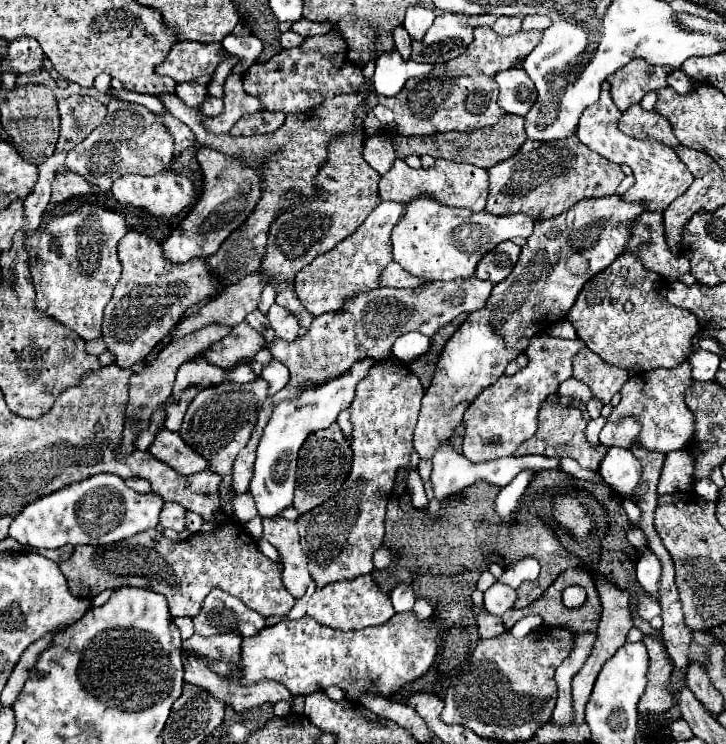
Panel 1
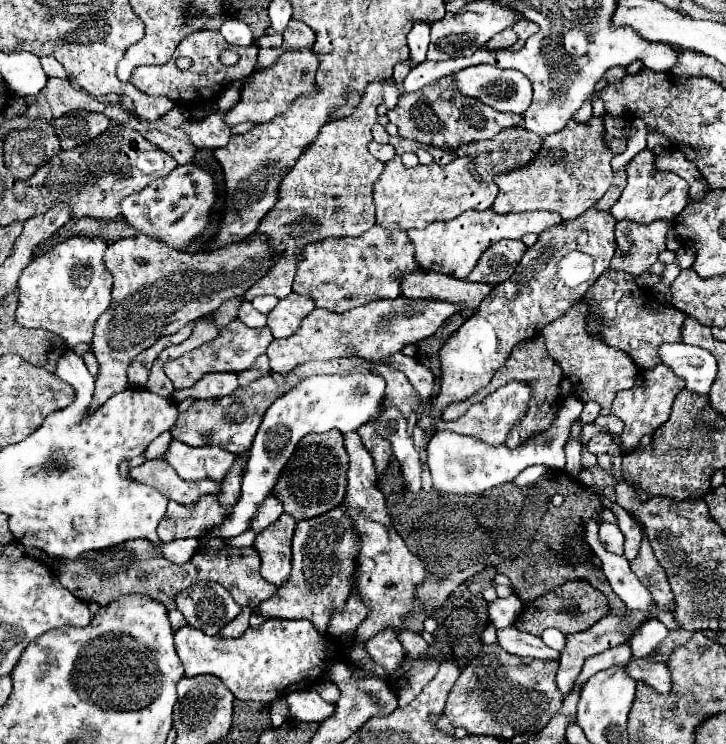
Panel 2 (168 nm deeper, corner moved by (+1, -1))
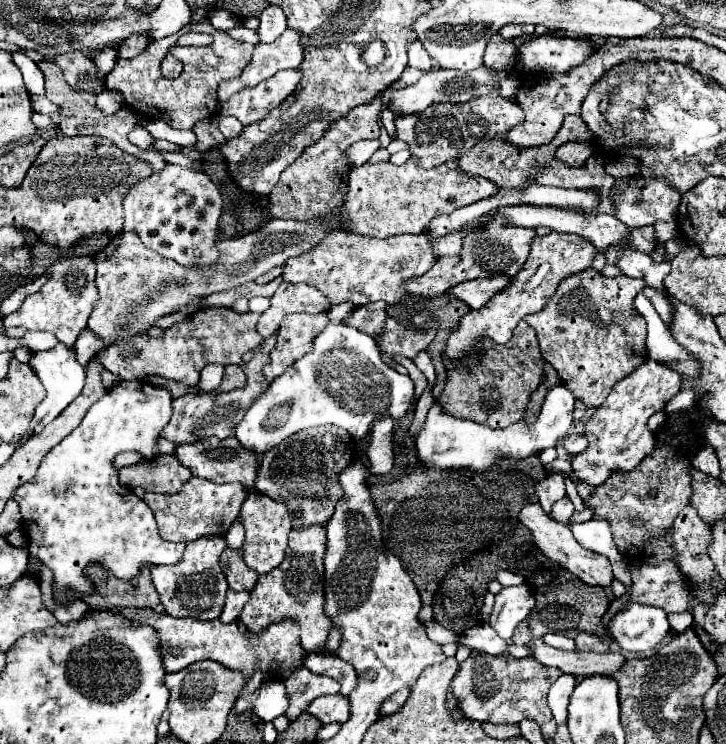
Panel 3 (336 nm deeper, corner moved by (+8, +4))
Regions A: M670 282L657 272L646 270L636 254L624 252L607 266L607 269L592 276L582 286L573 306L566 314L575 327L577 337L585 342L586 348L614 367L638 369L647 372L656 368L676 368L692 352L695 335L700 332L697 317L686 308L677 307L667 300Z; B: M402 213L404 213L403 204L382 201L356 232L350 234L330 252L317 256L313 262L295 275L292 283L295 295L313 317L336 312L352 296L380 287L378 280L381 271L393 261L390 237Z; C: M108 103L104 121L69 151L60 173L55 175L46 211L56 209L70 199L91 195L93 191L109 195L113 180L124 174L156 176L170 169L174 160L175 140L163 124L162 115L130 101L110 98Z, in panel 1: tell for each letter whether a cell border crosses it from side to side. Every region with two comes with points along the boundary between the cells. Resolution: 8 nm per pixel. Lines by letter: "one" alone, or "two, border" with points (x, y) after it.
A: one
B: one
C: two, border (61, 171), (71, 169), (76, 173), (80, 173), (94, 190)

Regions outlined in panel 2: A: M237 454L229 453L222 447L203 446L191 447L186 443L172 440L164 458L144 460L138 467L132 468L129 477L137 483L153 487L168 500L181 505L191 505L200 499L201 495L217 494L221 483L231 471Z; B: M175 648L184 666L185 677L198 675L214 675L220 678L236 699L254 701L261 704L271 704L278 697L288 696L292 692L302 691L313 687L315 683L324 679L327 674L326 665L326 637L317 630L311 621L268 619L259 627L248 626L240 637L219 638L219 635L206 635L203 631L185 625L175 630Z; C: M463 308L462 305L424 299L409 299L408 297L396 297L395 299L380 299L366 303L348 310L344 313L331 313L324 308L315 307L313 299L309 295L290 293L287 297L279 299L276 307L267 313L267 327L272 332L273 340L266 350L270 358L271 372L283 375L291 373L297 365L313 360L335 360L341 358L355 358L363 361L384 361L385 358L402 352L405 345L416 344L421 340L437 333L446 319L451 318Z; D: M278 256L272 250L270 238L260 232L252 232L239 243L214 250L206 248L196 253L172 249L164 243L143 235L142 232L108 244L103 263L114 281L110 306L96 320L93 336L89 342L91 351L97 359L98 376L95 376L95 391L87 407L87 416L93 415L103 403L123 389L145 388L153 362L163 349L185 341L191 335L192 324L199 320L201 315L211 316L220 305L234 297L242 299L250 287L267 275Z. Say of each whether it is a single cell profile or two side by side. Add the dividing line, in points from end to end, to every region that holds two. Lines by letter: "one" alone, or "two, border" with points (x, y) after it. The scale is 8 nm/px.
A: two, border (162, 458), (184, 480), (211, 478), (220, 483)
B: one
C: two, border (315, 307), (299, 322), (299, 325), (290, 334), (283, 338), (273, 339)
D: two, border (191, 325), (186, 323), (144, 348), (126, 367), (130, 386)

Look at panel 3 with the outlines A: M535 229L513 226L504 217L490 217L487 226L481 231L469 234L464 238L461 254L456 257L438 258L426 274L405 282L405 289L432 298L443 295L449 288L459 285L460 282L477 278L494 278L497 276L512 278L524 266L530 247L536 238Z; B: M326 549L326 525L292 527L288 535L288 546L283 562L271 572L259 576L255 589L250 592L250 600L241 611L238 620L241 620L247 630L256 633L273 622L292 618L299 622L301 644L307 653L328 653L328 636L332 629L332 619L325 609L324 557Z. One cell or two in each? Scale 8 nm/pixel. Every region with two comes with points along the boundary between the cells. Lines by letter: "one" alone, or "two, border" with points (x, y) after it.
A: one
B: one

